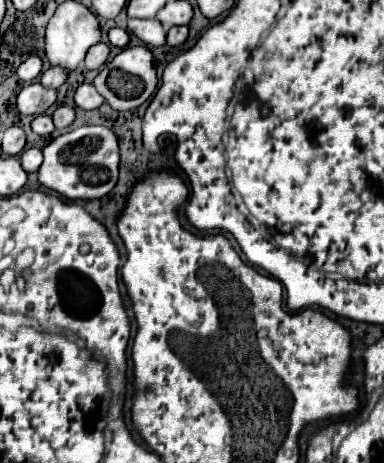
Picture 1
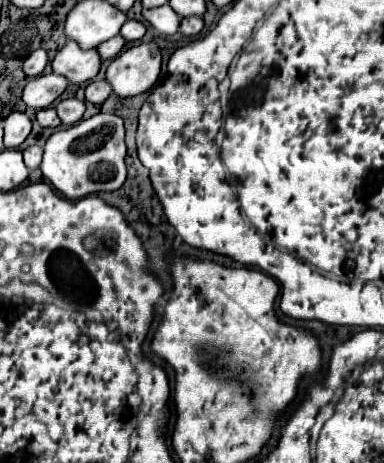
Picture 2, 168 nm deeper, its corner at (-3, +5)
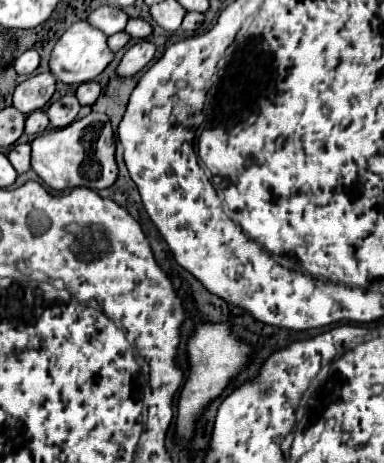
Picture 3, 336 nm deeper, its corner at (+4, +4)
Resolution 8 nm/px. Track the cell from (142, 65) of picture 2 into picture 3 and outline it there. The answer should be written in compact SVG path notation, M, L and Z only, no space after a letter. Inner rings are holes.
M139 40L135 42L123 56L117 74L119 76L133 76L139 70L143 70L155 56L155 44L149 40Z

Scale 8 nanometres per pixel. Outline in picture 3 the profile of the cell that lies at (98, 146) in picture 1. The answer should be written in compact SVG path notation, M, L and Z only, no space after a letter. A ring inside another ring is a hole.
M91 112L65 128L39 134L31 142L31 168L53 190L69 190L85 186L91 190L109 188L117 180L115 134L107 114Z

